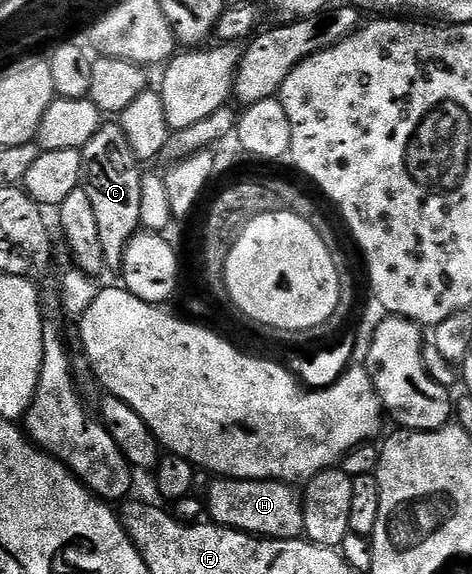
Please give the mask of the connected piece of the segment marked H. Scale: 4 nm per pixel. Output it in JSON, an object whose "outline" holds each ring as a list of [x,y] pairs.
{"outline":[[[215,479],[205,492],[205,509],[210,520],[226,529],[239,529],[252,537],[289,541],[303,533],[303,502],[290,484],[282,481],[237,481]]]}

